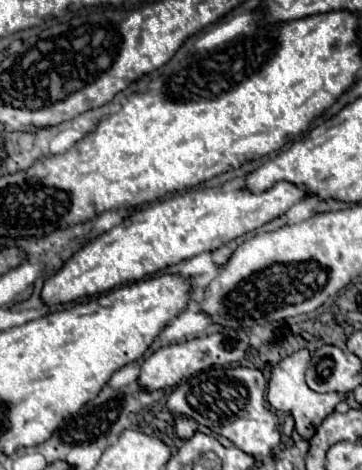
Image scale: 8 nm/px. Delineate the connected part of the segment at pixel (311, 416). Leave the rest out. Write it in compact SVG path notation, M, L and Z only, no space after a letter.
M300 349L288 357L284 357L274 369L272 369L272 375L270 375L270 381L268 381L268 401L274 409L278 411L286 411L294 417L294 423L296 423L296 431L304 437L304 439L310 439L316 429L320 427L320 423L334 411L334 407L346 399L346 395L336 395L336 393L328 393L328 395L320 395L316 391L312 391L306 383L304 383L304 371L310 363L310 351L308 349Z

